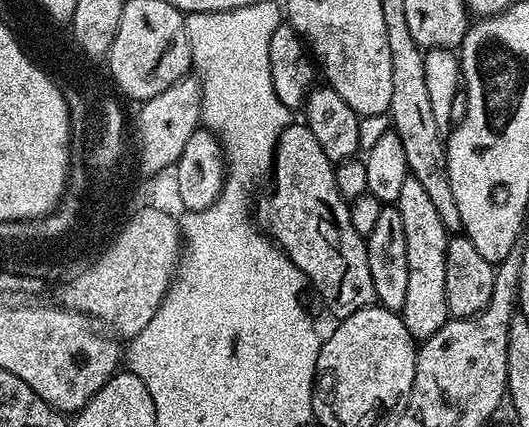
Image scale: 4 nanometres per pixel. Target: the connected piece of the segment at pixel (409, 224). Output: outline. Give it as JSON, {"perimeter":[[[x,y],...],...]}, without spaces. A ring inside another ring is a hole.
{"perimeter":[[[408,176],[402,185],[397,203],[405,227],[405,252],[409,256],[409,281],[401,317],[411,337],[422,340],[433,336],[449,321],[445,304],[445,256],[449,231],[441,224],[437,208],[430,202],[425,188],[417,179]]]}

